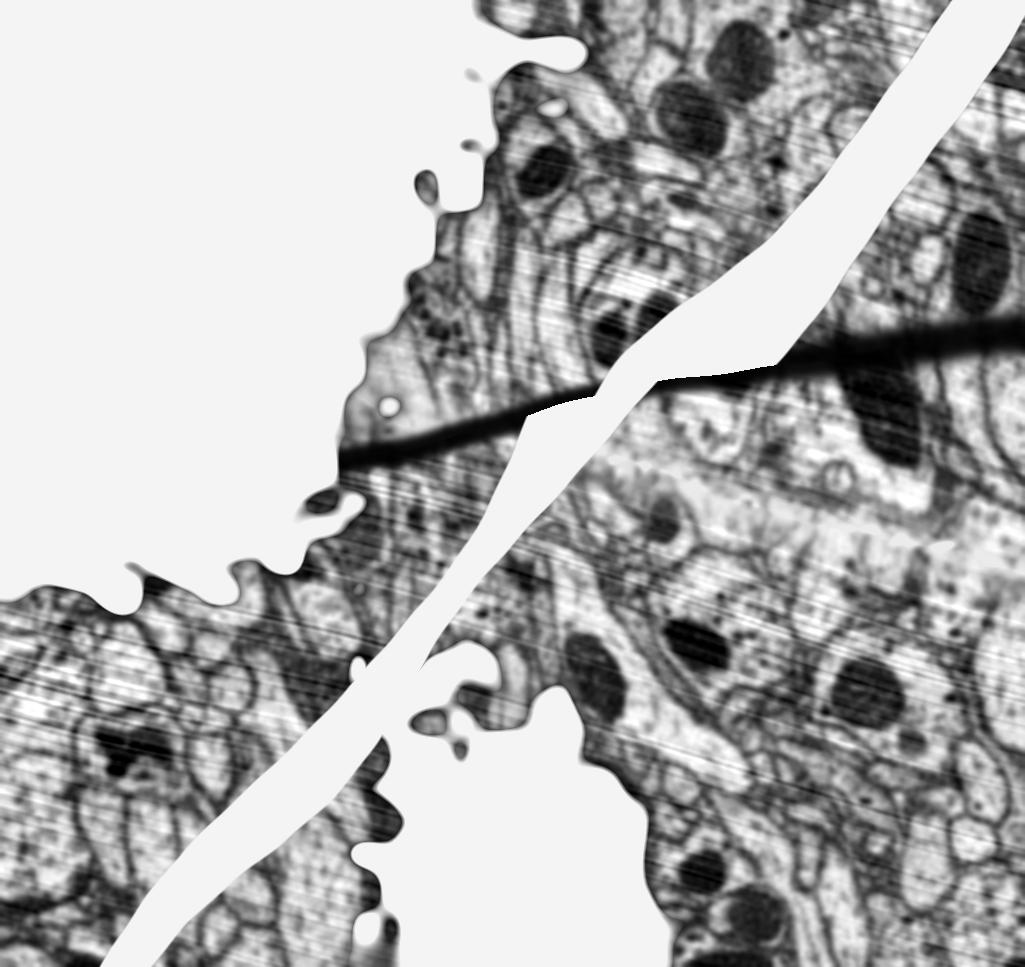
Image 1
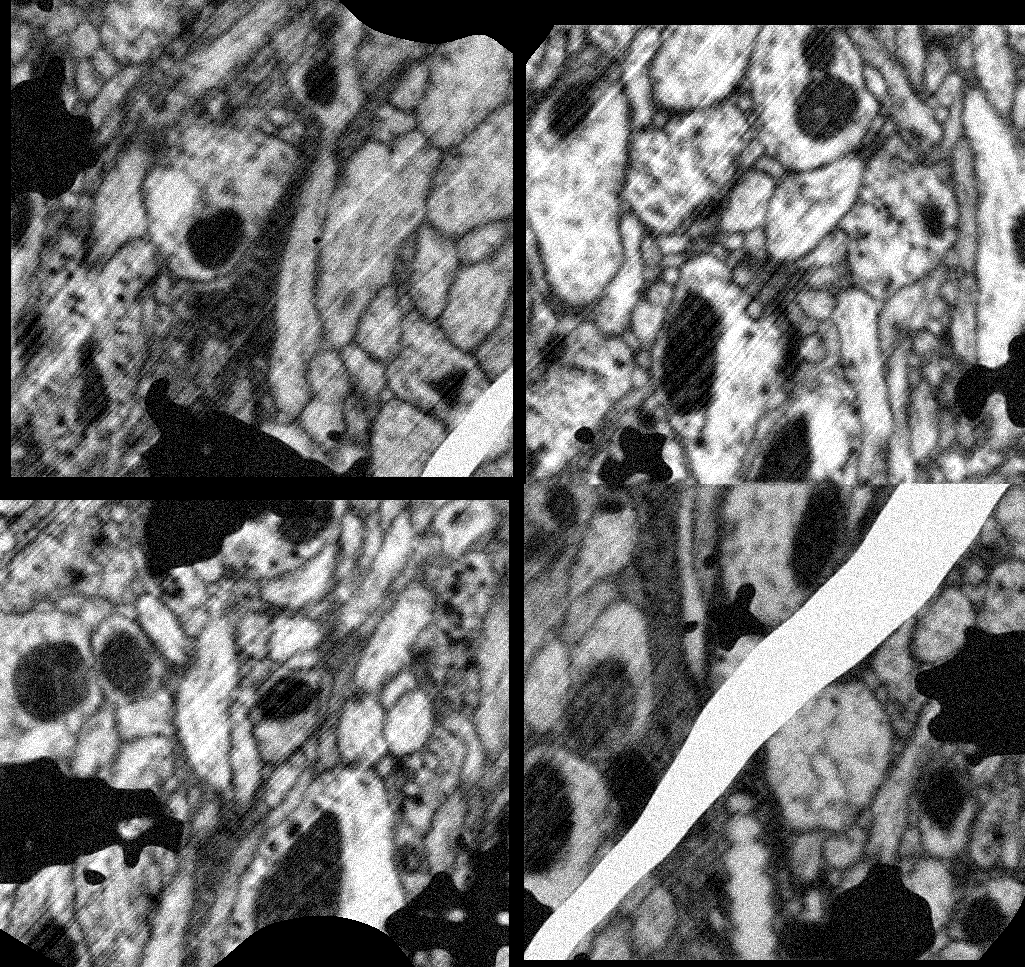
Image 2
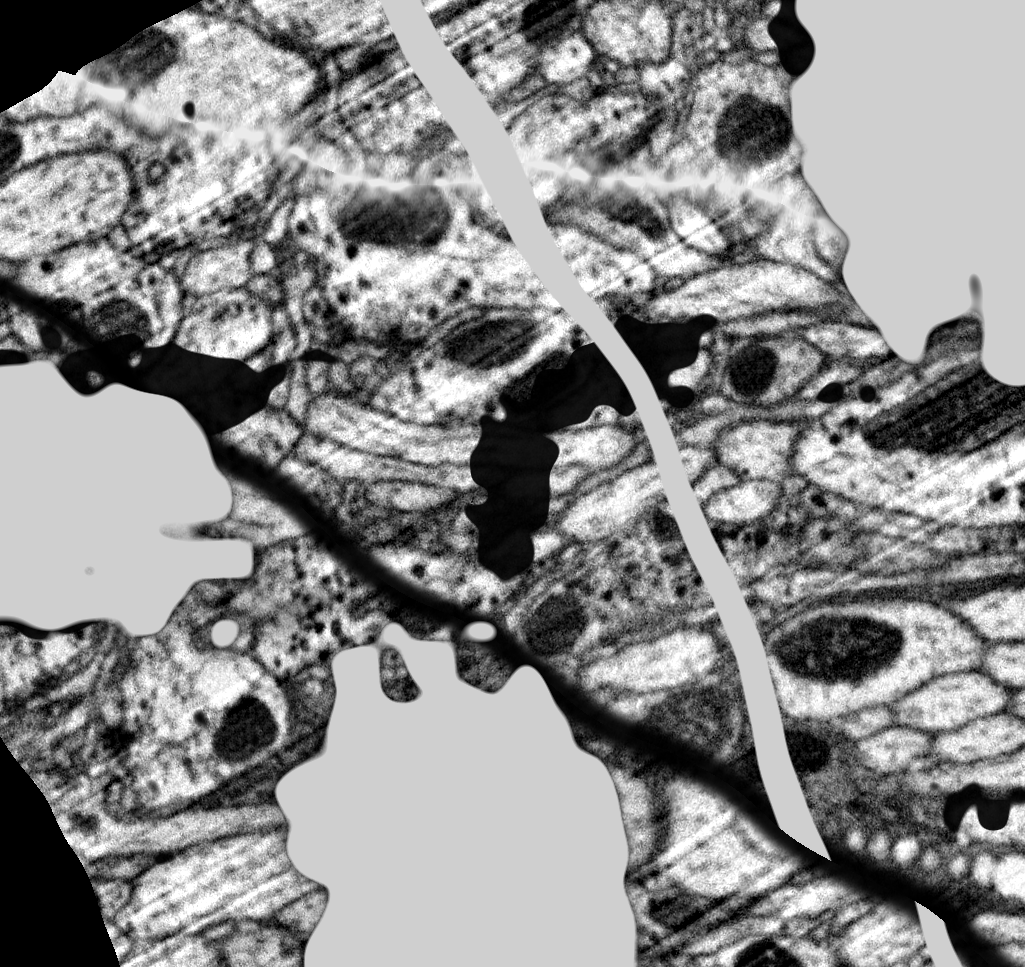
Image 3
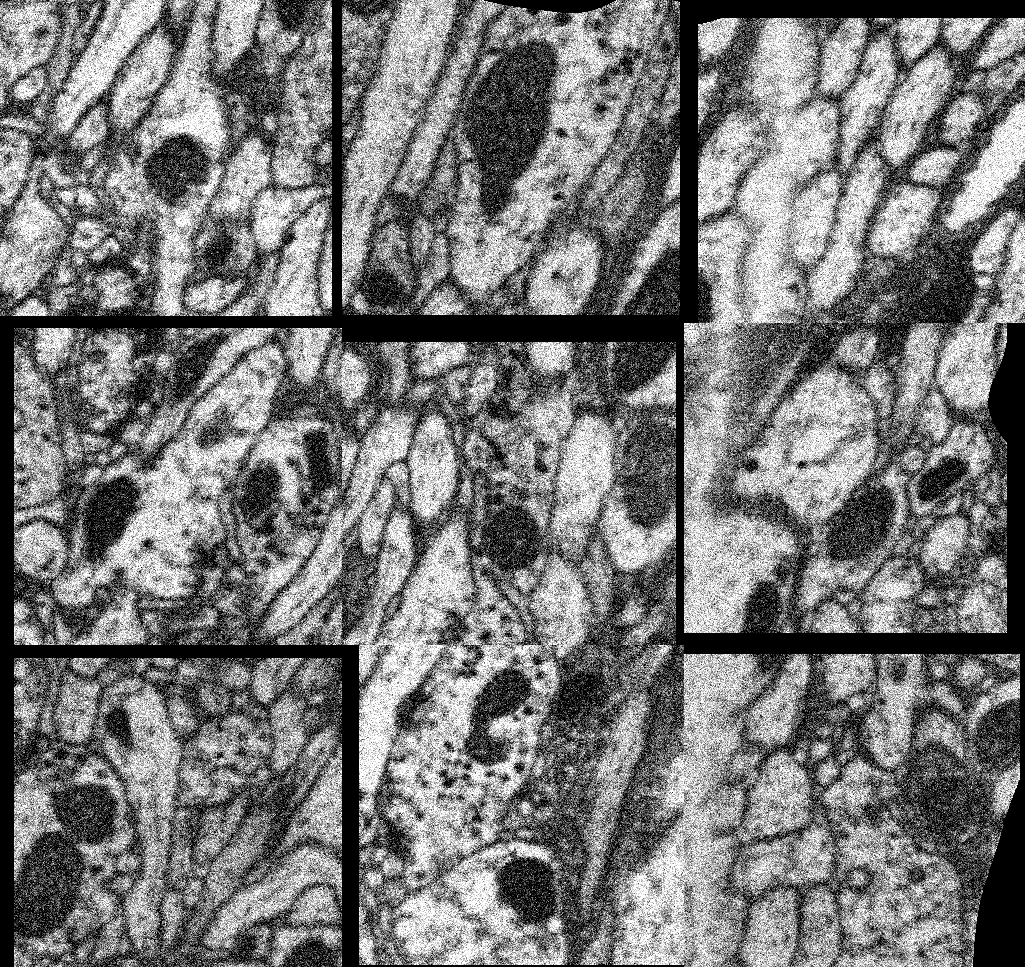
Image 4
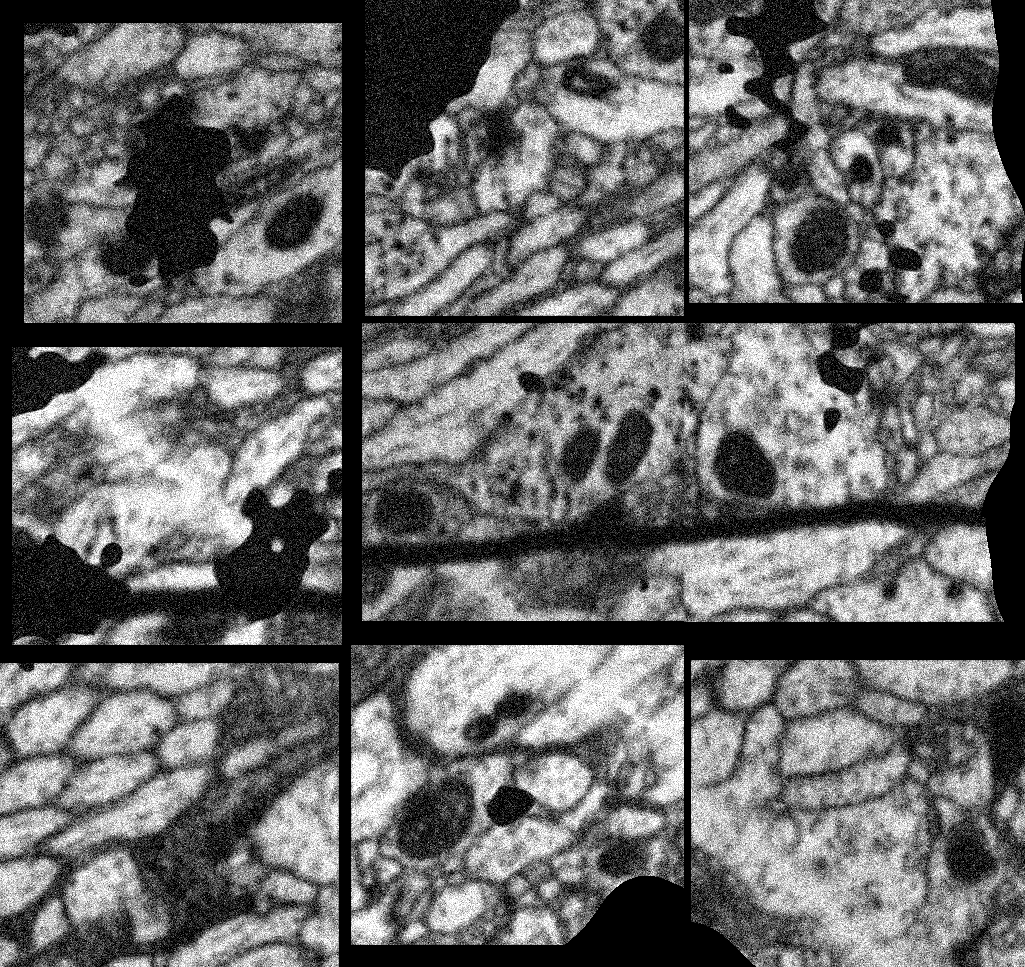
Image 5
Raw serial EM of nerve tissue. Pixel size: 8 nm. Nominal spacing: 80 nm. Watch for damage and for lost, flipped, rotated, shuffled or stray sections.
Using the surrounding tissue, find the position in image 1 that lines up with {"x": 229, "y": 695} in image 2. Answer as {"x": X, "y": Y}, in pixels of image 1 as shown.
{"x": 591, "y": 146}

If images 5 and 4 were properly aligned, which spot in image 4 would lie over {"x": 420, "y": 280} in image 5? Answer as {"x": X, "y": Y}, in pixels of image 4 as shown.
{"x": 308, "y": 549}

